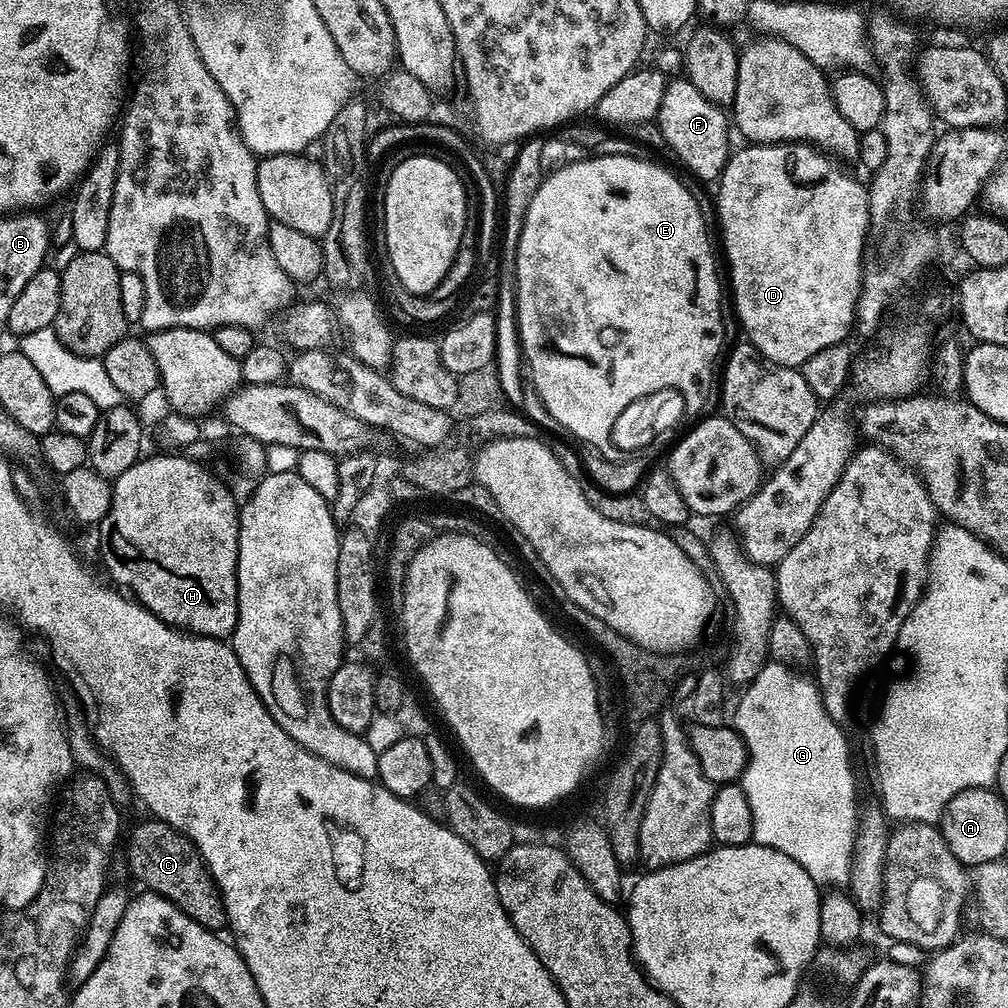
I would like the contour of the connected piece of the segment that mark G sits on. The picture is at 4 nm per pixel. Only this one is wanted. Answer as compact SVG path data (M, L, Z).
M769 662L764 665L762 674L754 678L754 682L743 689L740 701L736 704L736 722L734 728L740 733L748 748L748 764L745 766L745 772L740 777L738 783L746 794L746 802L750 804L750 814L754 818L754 830L752 839L762 846L770 846L786 858L794 858L810 878L814 878L817 886L836 890L839 884L847 885L852 879L852 857L856 851L856 836L858 833L858 814L856 818L856 776L852 773L852 752L848 749L848 736L843 732L841 725L833 721L831 714L826 710L824 699L820 696L820 689L815 679L799 676L795 667L787 664L778 664Z

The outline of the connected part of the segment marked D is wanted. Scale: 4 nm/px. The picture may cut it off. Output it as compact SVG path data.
M781 142L778 144L749 143L748 148L740 148L729 155L724 173L718 181L720 189L716 192L716 212L720 215L720 232L724 235L724 252L728 255L728 264L732 267L732 296L736 299L736 316L744 327L747 339L768 360L778 362L787 368L800 368L818 350L826 346L845 343L849 339L848 331L857 323L856 304L860 301L860 288L864 285L866 267L866 247L868 227L873 223L868 205L868 189L865 181L855 180L839 159L833 158L827 151L808 142Z

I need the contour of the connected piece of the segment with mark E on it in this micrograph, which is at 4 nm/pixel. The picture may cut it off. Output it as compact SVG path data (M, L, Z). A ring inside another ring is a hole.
M591 156L588 160L574 160L558 168L554 172L549 172L543 177L537 192L532 196L529 208L525 212L524 225L521 228L520 240L516 244L517 270L516 280L520 283L520 328L524 328L524 348L528 348L528 360L532 360L532 372L536 372L536 384L540 384L540 392L544 392L544 400L548 400L548 408L572 428L572 432L580 432L580 436L588 436L588 440L596 440L601 443L602 438L606 438L608 428L618 428L620 414L626 414L626 410L640 410L640 400L648 400L648 392L664 392L664 388L672 388L672 392L680 392L684 395L684 404L690 408L703 413L708 400L708 391L714 384L714 374L706 374L702 370L694 368L708 368L715 373L718 368L716 359L720 356L720 347L724 344L724 308L720 305L720 276L716 273L716 256L712 253L712 240L708 237L708 224L704 221L704 212L700 209L698 201L692 197L692 192L671 172L668 168L663 168L660 164L655 164L655 159L639 160L633 156ZM636 400L636 408L628 408Z

